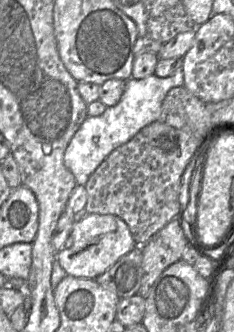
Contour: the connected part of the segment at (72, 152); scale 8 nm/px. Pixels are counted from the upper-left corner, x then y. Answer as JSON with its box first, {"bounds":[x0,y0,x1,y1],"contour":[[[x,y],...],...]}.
{"bounds":[63,69,183,186],"contour":[[[182,69],[164,78],[156,75],[140,80],[129,78],[125,84],[125,91],[115,106],[107,107],[100,116],[88,116],[71,138],[63,157],[64,165],[73,174],[77,185],[84,186],[91,174],[112,151],[127,143],[145,126],[157,121],[168,91],[183,84]]]}

